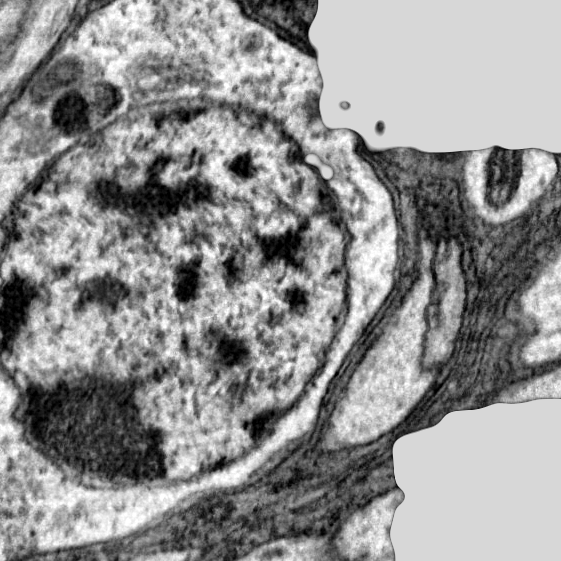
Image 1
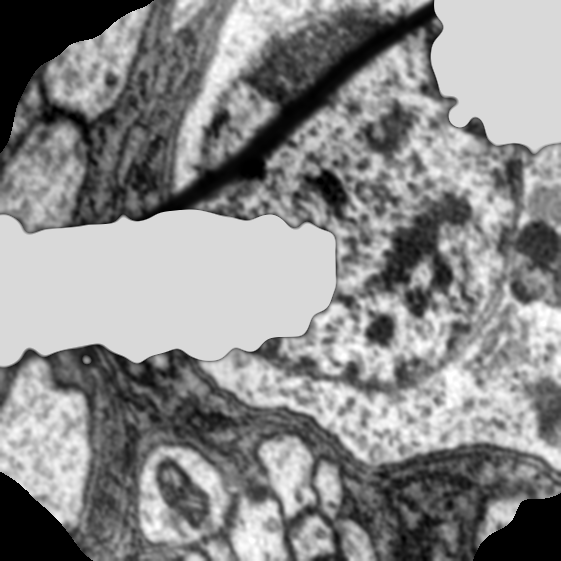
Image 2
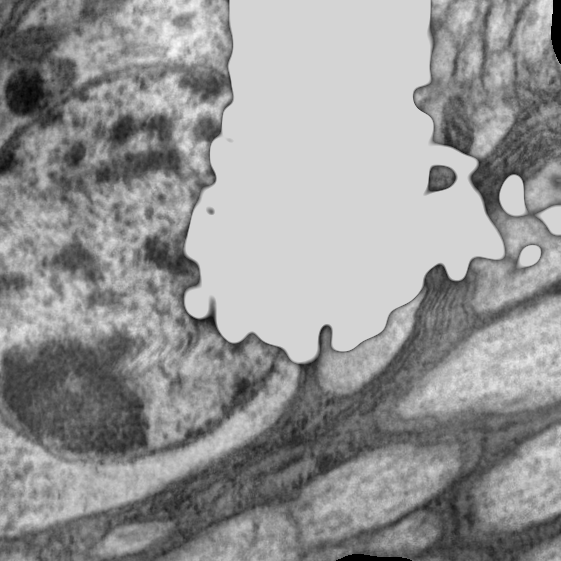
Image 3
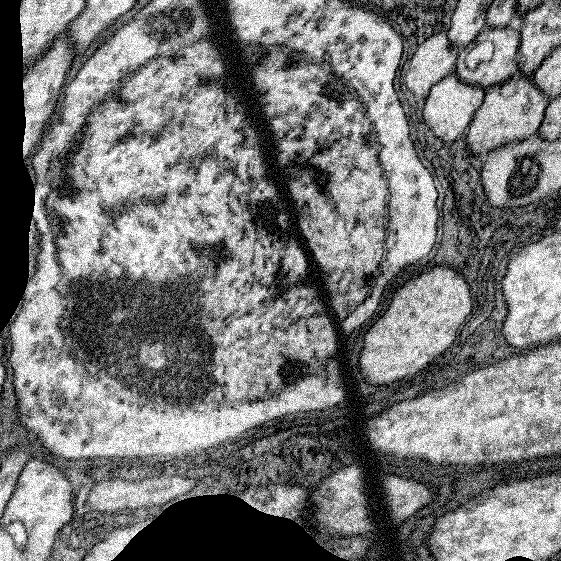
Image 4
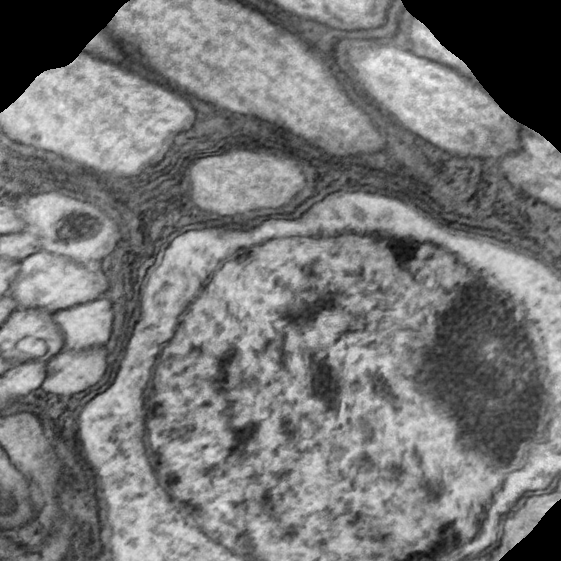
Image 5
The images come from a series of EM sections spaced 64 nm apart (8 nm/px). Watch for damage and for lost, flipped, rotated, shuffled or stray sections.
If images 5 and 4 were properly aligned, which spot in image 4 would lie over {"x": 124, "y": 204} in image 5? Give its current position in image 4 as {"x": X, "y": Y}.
{"x": 494, "y": 229}

